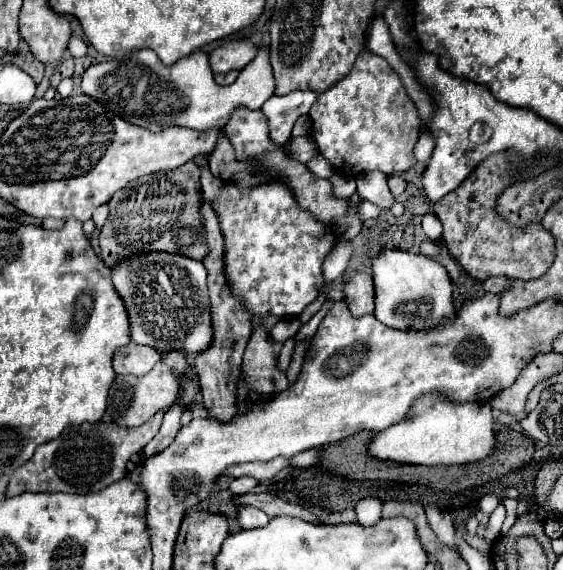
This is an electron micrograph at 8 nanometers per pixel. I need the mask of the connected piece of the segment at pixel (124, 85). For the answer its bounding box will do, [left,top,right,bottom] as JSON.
[82,49,276,131]

